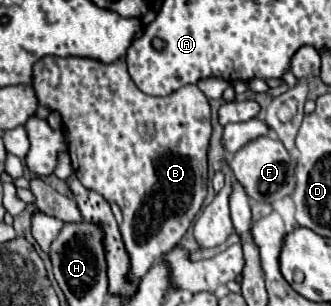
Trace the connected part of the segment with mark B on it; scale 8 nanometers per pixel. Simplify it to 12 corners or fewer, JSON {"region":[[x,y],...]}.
{"region":[[46,56],[78,180],[124,214],[132,278],[204,204],[208,98]]}

